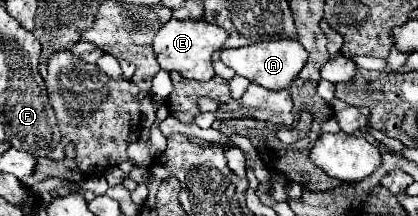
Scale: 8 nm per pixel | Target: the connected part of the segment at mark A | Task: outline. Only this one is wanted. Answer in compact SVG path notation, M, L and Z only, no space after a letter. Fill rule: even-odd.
M269 40L253 46L243 46L237 50L221 50L219 58L223 64L235 70L235 74L247 78L253 84L259 84L267 90L283 90L299 76L301 68L307 62L307 50L299 44L299 40Z

